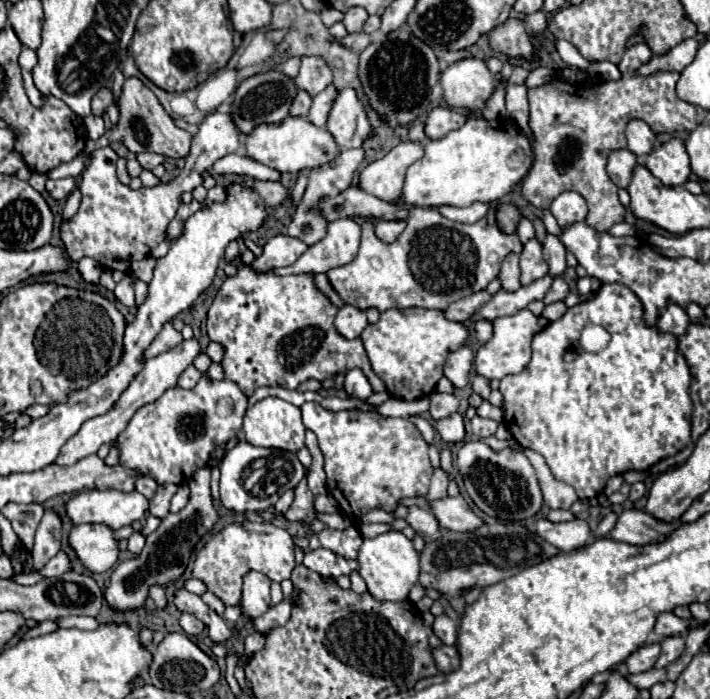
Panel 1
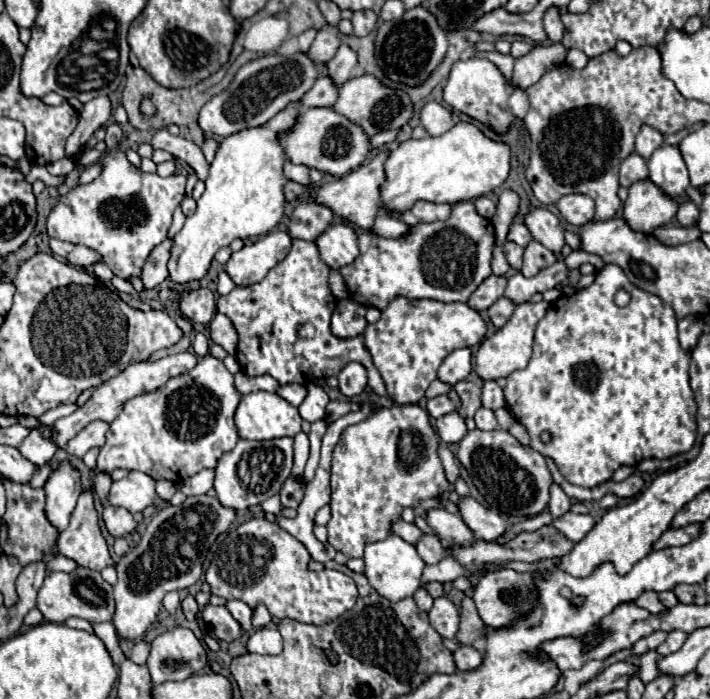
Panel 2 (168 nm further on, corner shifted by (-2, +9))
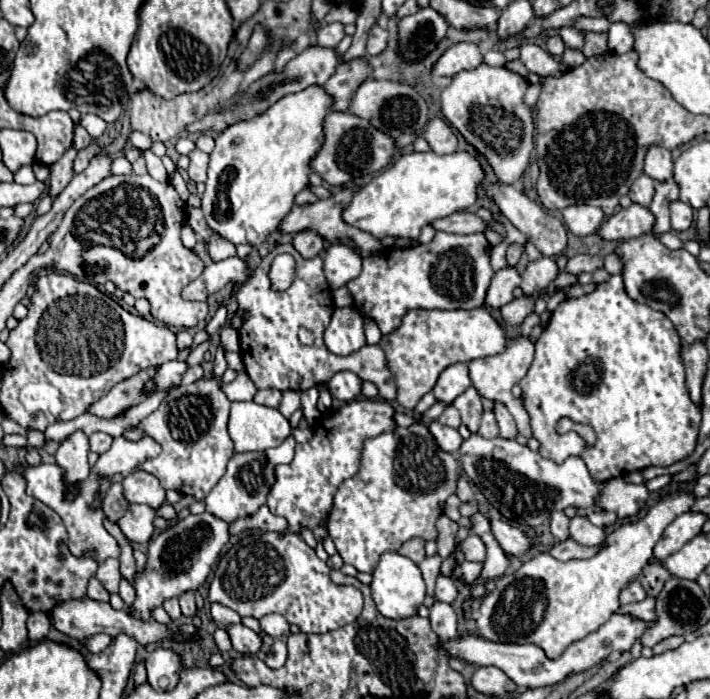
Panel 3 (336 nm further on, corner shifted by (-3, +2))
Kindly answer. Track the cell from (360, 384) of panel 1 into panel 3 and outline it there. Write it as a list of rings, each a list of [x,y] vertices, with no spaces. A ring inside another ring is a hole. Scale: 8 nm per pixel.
[[[337,372],[329,380],[327,388],[337,400],[351,402],[351,400],[361,396],[361,384],[363,384],[363,380],[357,374],[353,374],[353,372]]]

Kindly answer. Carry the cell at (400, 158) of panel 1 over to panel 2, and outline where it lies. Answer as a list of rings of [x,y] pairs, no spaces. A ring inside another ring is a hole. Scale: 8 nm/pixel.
[[[378,151],[376,157],[372,157],[370,161],[362,163],[358,169],[346,173],[344,177],[326,183],[322,187],[318,187],[312,197],[316,199],[316,203],[328,207],[334,215],[346,219],[350,225],[356,225],[360,229],[370,231],[374,225],[374,217],[378,213],[378,187],[384,183],[384,161],[388,159],[386,151]]]

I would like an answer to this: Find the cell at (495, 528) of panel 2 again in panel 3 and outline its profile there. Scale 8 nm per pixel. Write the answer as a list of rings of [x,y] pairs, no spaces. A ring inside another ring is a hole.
[[[491,520],[491,528],[493,528],[493,536],[499,542],[499,546],[503,548],[505,554],[513,554],[519,556],[523,552],[529,550],[531,540],[515,526],[509,526],[503,520]]]

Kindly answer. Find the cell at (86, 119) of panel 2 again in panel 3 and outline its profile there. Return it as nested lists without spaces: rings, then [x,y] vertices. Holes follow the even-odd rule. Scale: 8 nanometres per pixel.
[[[71,146],[53,166],[51,166],[51,196],[57,196],[73,178],[73,160],[77,156],[77,148]]]

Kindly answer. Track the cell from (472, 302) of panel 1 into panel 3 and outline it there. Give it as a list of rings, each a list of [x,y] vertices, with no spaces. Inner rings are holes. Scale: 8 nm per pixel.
[[[503,268],[499,270],[493,280],[491,280],[491,286],[487,290],[487,296],[485,296],[485,306],[489,308],[501,308],[505,306],[507,302],[513,300],[513,290],[521,284],[521,276],[515,268]]]

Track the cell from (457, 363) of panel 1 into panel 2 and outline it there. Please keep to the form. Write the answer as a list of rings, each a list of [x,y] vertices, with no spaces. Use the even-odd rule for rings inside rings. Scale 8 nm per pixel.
[[[456,349],[442,361],[438,369],[438,379],[454,387],[458,381],[464,381],[470,375],[470,371],[472,371],[470,349]]]

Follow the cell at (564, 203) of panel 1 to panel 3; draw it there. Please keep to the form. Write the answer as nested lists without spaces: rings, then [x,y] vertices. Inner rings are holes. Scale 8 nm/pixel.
[[[567,206],[563,210],[563,220],[575,236],[589,236],[593,234],[605,220],[603,210],[597,206]]]

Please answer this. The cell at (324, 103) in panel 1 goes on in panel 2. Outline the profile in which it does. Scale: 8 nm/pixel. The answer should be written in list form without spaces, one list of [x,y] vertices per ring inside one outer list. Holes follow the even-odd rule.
[[[346,43],[340,45],[340,49],[336,51],[336,55],[328,61],[328,75],[338,83],[346,83],[352,77],[352,69],[356,67],[358,59],[356,59],[356,51],[352,51],[352,47],[348,47]]]

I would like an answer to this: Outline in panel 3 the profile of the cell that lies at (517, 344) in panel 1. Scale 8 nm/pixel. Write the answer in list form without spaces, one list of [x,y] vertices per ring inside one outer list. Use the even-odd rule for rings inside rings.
[[[519,336],[515,340],[511,340],[503,352],[495,354],[495,356],[487,356],[487,358],[479,358],[479,360],[473,360],[469,362],[469,376],[471,376],[471,382],[473,386],[477,388],[477,392],[489,400],[499,400],[499,402],[505,402],[511,416],[515,418],[517,422],[517,432],[523,434],[525,438],[531,436],[531,426],[529,426],[529,414],[527,410],[523,408],[523,402],[519,398],[513,398],[511,394],[511,388],[527,374],[531,362],[533,362],[533,354],[535,354],[535,348],[533,348],[533,342],[529,336]]]

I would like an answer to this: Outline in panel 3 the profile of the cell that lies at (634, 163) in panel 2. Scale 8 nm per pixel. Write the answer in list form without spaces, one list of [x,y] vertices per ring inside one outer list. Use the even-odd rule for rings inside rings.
[[[641,174],[633,184],[631,184],[631,190],[629,190],[629,198],[637,204],[643,204],[643,206],[649,206],[651,204],[651,198],[653,198],[653,178],[649,178],[647,174]]]

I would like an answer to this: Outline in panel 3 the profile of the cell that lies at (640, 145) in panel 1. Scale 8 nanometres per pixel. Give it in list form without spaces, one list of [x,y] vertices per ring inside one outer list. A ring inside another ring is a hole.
[[[649,146],[645,152],[645,174],[653,180],[669,180],[673,178],[673,158],[667,148]]]

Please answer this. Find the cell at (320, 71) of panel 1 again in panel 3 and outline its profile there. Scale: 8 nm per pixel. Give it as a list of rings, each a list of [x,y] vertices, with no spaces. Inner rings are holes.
[[[337,22],[327,24],[327,26],[319,28],[319,32],[317,32],[317,46],[335,50],[343,36],[345,36],[345,32],[343,32],[343,24],[337,24]]]

